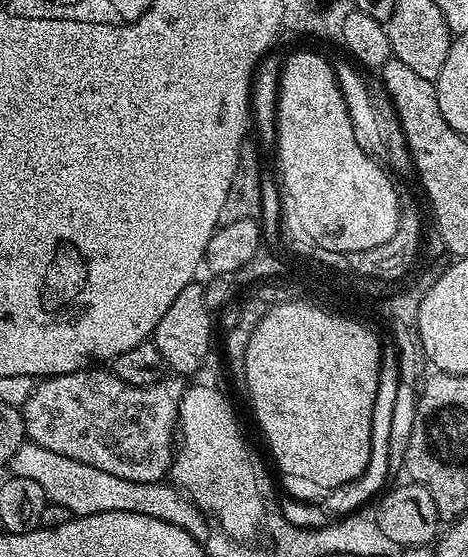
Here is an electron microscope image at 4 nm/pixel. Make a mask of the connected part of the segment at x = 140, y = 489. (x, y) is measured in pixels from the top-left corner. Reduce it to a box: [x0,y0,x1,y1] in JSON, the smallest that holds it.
[36,457,211,541]

